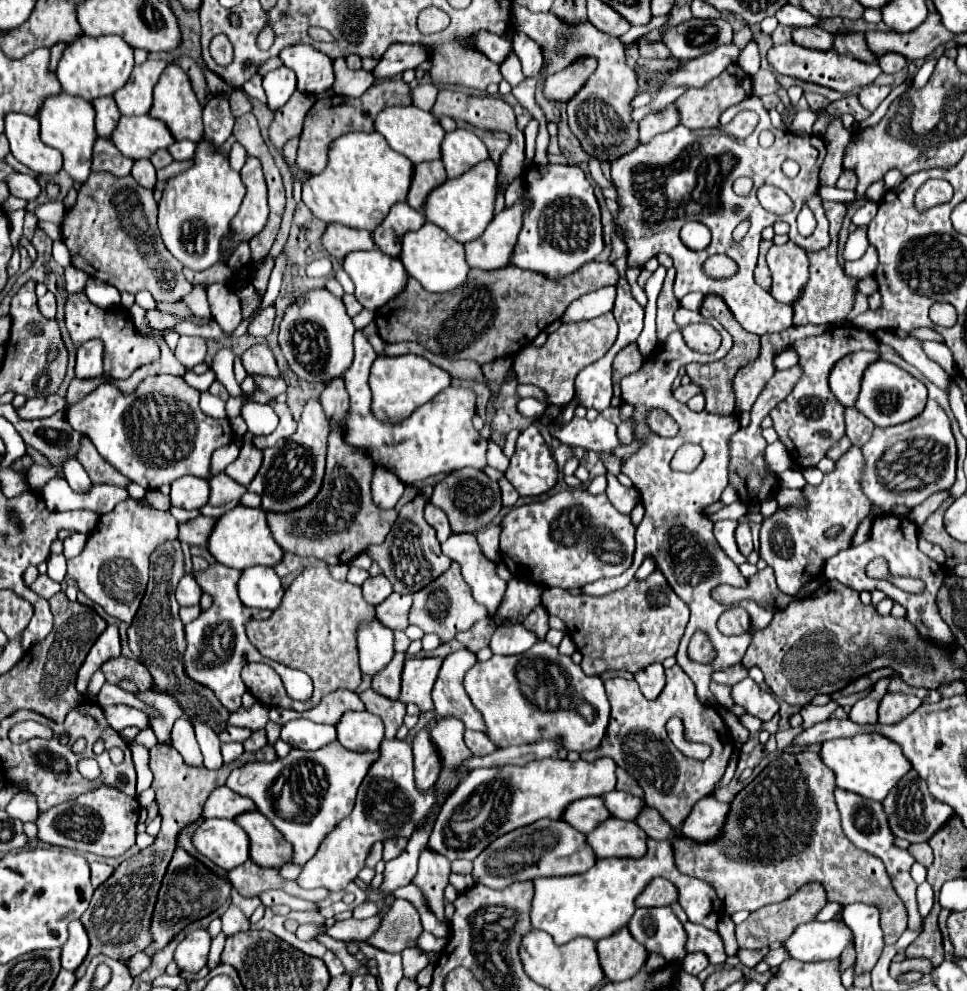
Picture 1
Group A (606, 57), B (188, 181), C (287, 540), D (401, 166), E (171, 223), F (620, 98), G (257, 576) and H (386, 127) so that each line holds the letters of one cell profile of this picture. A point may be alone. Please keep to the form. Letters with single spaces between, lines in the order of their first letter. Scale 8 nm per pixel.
A F
B E
C
D
G
H

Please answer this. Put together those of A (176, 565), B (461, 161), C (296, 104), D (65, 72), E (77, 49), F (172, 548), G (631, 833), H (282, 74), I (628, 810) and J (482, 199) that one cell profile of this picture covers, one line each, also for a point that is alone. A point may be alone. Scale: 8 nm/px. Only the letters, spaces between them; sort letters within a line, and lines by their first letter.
A F
B
C
D E
G
H
I
J

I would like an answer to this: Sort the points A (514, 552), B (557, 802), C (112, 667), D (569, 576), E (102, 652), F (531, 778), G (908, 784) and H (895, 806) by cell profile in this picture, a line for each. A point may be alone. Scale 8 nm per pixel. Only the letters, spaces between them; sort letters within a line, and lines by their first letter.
A D
B F
C
E
G H

